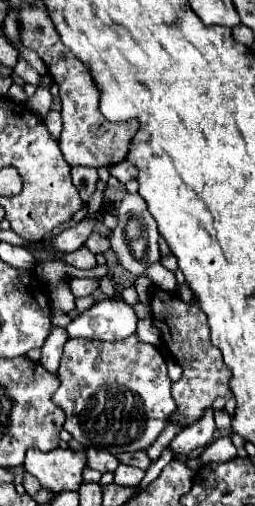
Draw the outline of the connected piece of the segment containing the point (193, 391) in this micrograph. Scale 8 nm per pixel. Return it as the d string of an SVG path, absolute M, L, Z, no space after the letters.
M151 287L149 307L151 307L153 325L161 331L161 339L165 341L167 349L171 351L171 355L183 369L181 379L175 381L171 387L171 395L177 403L177 411L167 421L187 427L187 425L199 421L203 417L205 409L209 409L217 397L229 395L231 371L225 367L221 351L209 341L207 317L201 311L201 307L197 305L197 301L185 303L179 297L179 293L163 291L161 287Z

